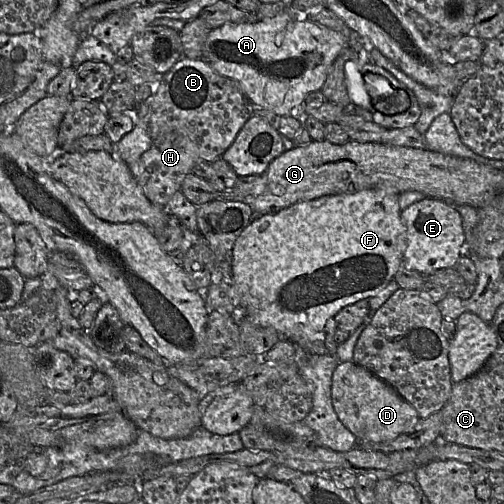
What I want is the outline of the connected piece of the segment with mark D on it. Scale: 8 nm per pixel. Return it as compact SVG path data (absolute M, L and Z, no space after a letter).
M339 362L332 376L333 408L342 424L358 439L358 445L391 441L413 429L420 417L417 410L388 383L354 362Z

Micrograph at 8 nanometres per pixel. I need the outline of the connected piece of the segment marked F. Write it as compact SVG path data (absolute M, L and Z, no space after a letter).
M368 188L298 202L276 213L261 215L254 219L239 235L232 249L231 287L233 288L234 306L232 318L235 323L238 325L241 322L249 321L262 327L272 327L281 335L281 339L287 339L295 344L296 362L303 356L307 357L308 355L295 343L295 335L323 333L328 320L334 318L342 308L378 295L394 279L399 265L403 263L403 254L407 247L406 227L401 219L398 197L399 194L385 189Z

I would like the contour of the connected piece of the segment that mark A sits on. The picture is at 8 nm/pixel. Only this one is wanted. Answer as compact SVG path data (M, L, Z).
M288 14L257 19L255 22L226 23L212 29L202 48L202 59L220 75L233 80L253 105L279 116L296 115L305 97L320 91L337 56L349 46L348 38L310 19L294 19Z

